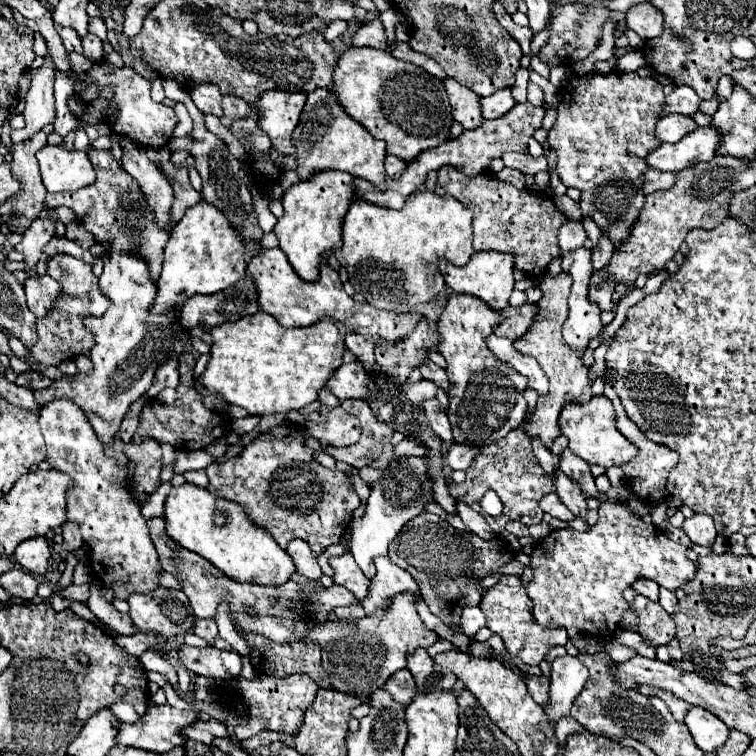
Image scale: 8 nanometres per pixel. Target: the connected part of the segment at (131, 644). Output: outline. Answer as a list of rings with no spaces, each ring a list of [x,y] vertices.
[[[136,632],[132,636],[114,636],[114,640],[118,640],[118,646],[122,646],[126,654],[136,656],[136,658],[140,658],[144,650],[150,650],[158,644],[156,634],[142,634],[142,632]]]

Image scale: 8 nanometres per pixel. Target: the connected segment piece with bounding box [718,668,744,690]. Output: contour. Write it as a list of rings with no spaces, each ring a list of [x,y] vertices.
[[[722,668],[722,676],[718,676],[718,678],[720,678],[720,682],[724,682],[724,684],[728,684],[728,686],[734,686],[734,688],[744,690],[744,688],[742,688],[742,682],[744,682],[742,674],[738,676],[738,674],[732,674],[732,672],[728,672],[726,668]]]

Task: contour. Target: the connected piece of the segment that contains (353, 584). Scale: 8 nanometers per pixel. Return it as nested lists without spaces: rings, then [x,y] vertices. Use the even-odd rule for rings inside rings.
[[[346,552],[344,556],[330,556],[330,566],[334,570],[332,580],[344,588],[348,588],[358,600],[362,600],[368,594],[368,580],[364,578],[362,570],[356,566],[354,558]]]

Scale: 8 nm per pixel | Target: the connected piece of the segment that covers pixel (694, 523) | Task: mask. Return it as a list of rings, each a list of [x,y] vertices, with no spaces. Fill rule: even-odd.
[[[696,514],[696,516],[688,518],[682,528],[694,544],[700,544],[700,546],[712,546],[714,544],[716,528],[714,528],[714,520],[710,516]]]

